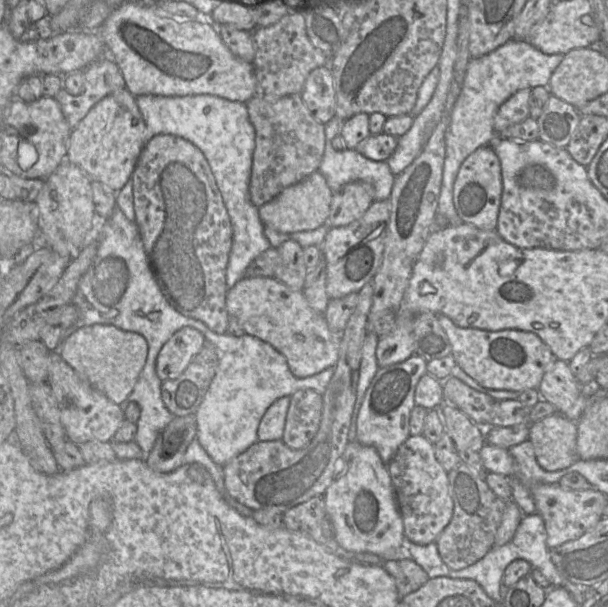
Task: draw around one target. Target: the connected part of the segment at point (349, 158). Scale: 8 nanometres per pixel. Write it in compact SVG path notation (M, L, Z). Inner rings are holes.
M334 115L334 117L324 124L326 136L325 150L319 171L323 174L330 189L334 192L340 190L343 185L354 182L364 181L370 183L374 188L374 200L388 200L392 191L395 176L390 171L386 161L371 160L355 149L345 148L344 150L335 150L332 146L332 139L340 135L345 120Z

